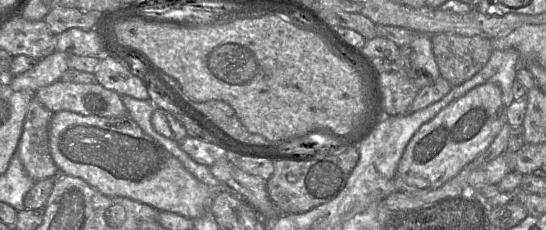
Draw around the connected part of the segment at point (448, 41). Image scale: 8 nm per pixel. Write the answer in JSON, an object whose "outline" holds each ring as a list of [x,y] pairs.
{"outline":[[[438,33],[431,39],[440,74],[452,86],[460,85],[478,73],[494,51],[491,40],[479,35]]]}

